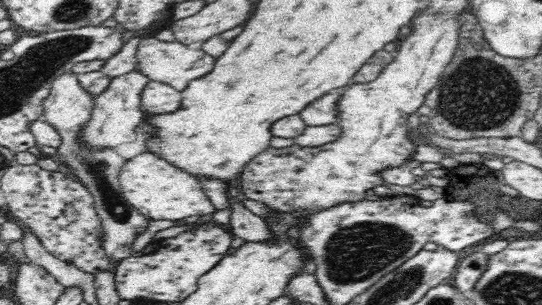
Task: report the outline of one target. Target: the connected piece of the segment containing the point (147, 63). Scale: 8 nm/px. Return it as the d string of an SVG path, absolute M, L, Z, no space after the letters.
M142 37L136 52L136 70L149 80L168 84L183 92L192 80L204 77L214 69L216 58L213 58L197 46L182 45L178 42L164 42L155 37Z

